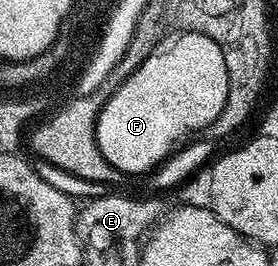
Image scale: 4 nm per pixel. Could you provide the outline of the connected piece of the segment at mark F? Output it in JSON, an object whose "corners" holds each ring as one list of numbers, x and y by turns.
{"corners":[[202,30,186,32,175,44,169,44,127,76,98,115,96,142,104,158,124,174,149,173,157,168,175,151,179,141,201,133,201,128,209,129,216,114,224,110,228,66,223,45,208,38]]}

